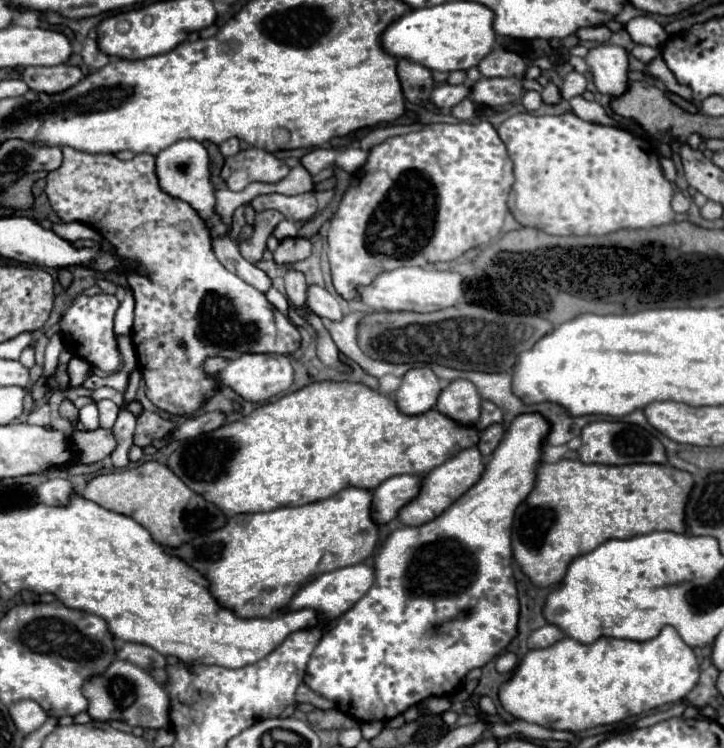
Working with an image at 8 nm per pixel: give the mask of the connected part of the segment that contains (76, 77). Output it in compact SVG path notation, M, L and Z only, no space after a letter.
M57 64L57 66L29 66L23 72L25 84L35 90L35 92L47 92L47 94L57 94L63 92L71 86L75 86L81 78L83 72L77 66L69 64Z

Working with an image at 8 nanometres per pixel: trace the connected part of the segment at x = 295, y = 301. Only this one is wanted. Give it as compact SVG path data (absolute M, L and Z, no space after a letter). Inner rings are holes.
M289 268L287 274L285 274L285 290L287 290L287 298L291 300L291 304L297 306L297 308L303 308L303 304L305 304L305 290L307 290L305 274Z

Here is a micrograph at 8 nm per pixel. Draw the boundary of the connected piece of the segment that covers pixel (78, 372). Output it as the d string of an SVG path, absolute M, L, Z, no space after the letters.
M73 356L71 358L71 362L69 362L69 378L71 378L71 388L77 388L87 376L91 374L91 366L85 362L85 360L81 360L81 358L77 358L77 356Z

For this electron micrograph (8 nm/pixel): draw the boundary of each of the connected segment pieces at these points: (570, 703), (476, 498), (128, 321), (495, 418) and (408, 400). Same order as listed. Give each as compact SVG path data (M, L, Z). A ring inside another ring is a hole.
M663 626L657 638L647 642L599 638L593 644L581 644L573 638L563 638L549 648L529 650L517 666L511 680L499 688L499 700L503 708L519 720L539 724L551 730L579 732L597 726L615 726L629 716L643 714L663 704L683 700L699 680L699 662L693 650L681 640L671 626Z
M521 414L517 416L509 430L505 432L501 444L497 446L497 450L489 456L489 462L485 466L485 472L481 474L479 482L473 484L457 502L453 502L443 514L439 514L437 518L421 524L421 526L405 526L405 528L397 528L395 532L391 532L387 536L387 540L383 542L381 550L375 556L375 584L369 588L369 592L351 608L347 610L321 638L321 642L317 644L317 648L311 654L311 660L307 664L307 672L305 672L305 684L319 696L333 700L337 704L337 710L341 710L343 714L355 718L357 722L387 722L399 714L403 714L407 708L417 706L419 702L423 702L429 696L451 696L459 690L461 680L467 676L469 670L473 668L481 668L487 662L491 662L499 652L503 652L509 642L517 636L517 622L519 622L519 600L517 600L517 588L515 588L515 578L513 578L513 554L511 554L511 520L513 514L517 510L517 506L527 498L529 490L533 488L535 482L535 470L539 466L541 460L541 446L543 440L549 432L549 424L543 420L541 414Z
M125 286L125 300L119 306L119 312L115 314L115 334L123 336L131 332L133 326L133 310L135 310L135 298L131 286Z
M483 402L481 404L481 418L479 418L479 422L477 422L477 430L479 432L483 432L487 426L491 426L491 424L499 424L503 420L503 412L493 404L493 402Z
M413 368L403 376L403 382L395 392L395 402L403 414L417 416L435 406L439 392L441 382L431 368Z

